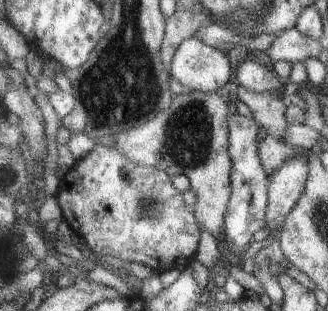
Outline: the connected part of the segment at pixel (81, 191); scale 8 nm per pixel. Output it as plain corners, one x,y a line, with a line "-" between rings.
99,144
87,158
76,161
69,169
61,179
58,195
68,224
81,236
85,236
99,254
119,256
124,261
154,268
159,274
175,268
184,271
197,258
202,228
194,207
185,203
184,192
173,184
171,177
159,168
133,162
119,148

